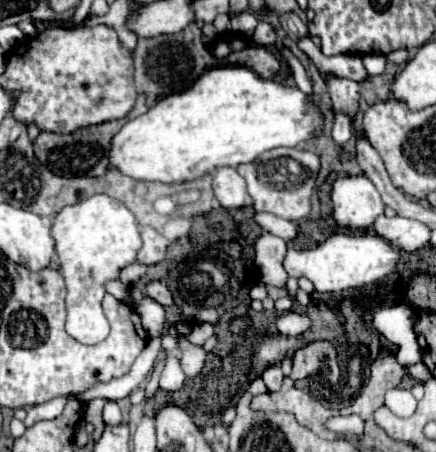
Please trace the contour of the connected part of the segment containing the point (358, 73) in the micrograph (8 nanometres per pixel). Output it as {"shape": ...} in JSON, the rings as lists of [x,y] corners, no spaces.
{"shape":[[[306,37],[298,43],[298,47],[310,57],[310,61],[316,65],[316,69],[320,71],[330,71],[330,75],[342,75],[344,79],[354,79],[354,81],[364,81],[368,77],[362,59],[358,55],[332,55],[326,57],[322,55],[322,51]]]}

